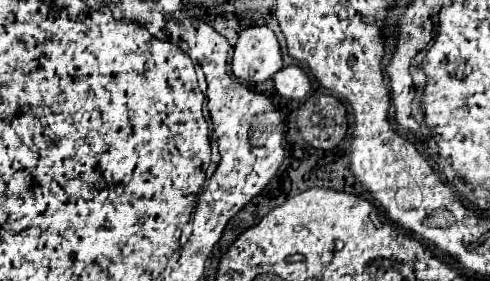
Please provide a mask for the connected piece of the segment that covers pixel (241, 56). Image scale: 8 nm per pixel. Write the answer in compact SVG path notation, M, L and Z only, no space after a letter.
M250 26L240 32L232 56L232 72L244 82L264 82L282 68L276 34L266 26Z

